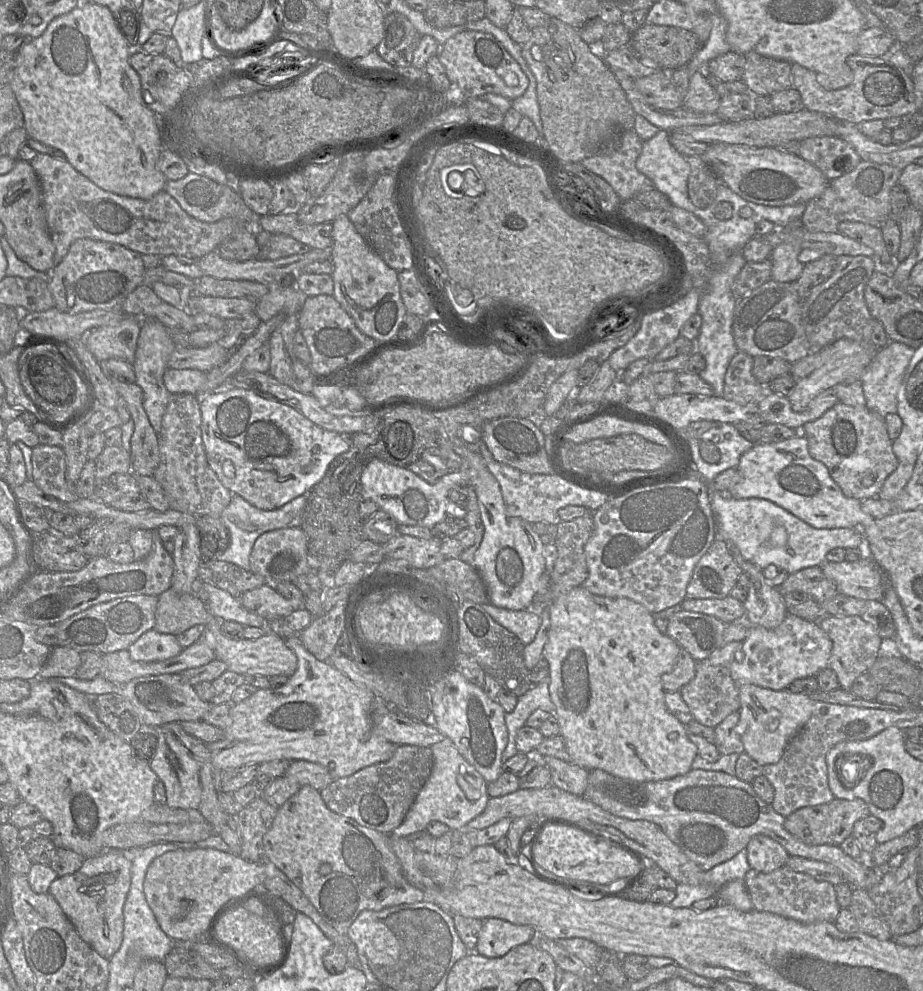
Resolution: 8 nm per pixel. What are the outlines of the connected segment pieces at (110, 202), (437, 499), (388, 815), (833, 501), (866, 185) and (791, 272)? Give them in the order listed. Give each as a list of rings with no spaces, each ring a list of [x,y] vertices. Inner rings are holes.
[[[38,153],[29,161],[35,170],[42,188],[42,204],[47,228],[55,246],[54,264],[59,264],[74,241],[88,238],[120,244],[141,255],[176,255],[200,259],[218,249],[223,240],[239,225],[233,218],[223,218],[214,223],[197,220],[186,213],[170,194],[160,191],[148,200],[120,196],[103,190],[77,171],[68,161]]]
[[[379,459],[369,461],[361,473],[361,497],[375,502],[380,510],[390,514],[398,524],[408,526],[422,526],[432,529],[446,516],[446,506],[449,501],[450,490],[457,485],[470,485],[468,469],[463,461],[462,467],[453,473],[449,473],[438,479],[434,484],[429,484],[413,472]]]
[[[396,745],[389,760],[367,766],[350,776],[335,779],[320,793],[333,812],[373,830],[391,834],[403,822],[428,779],[432,766],[433,753],[430,747]]]
[[[804,435],[801,437],[794,436],[775,443],[755,443],[751,449],[741,455],[737,470],[740,473],[741,480],[729,489],[728,495],[732,498],[762,498],[769,500],[810,526],[819,529],[855,527],[857,531],[864,535],[864,531],[876,521],[875,518],[862,511],[860,500],[846,497],[843,494],[823,463],[810,456],[808,441]]]
[[[861,161],[851,172],[829,182],[826,189],[817,197],[806,203],[805,211],[800,218],[800,225],[810,232],[838,232],[838,225],[843,221],[854,221],[882,228],[891,218],[890,191],[898,184],[902,170],[869,161]]]
[[[785,242],[773,247],[771,279],[782,283],[794,283],[801,275],[803,264],[797,259],[801,248],[796,242]]]

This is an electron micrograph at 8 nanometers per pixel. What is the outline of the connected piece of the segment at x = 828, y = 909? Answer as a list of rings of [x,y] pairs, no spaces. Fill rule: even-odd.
[[[786,865],[769,873],[751,868],[743,880],[753,909],[757,911],[770,912],[809,924],[817,921],[834,923],[841,909],[832,883],[816,880],[808,874],[793,871]]]

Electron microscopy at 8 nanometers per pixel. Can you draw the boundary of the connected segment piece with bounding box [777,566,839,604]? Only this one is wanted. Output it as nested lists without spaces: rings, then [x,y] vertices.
[[[821,566],[808,567],[789,574],[777,589],[781,595],[792,591],[805,593],[819,604],[839,593],[835,583],[825,577]]]

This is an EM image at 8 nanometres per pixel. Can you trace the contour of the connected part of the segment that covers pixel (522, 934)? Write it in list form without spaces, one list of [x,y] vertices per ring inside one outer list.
[[[499,918],[483,920],[475,952],[487,958],[502,957],[512,948],[535,942],[538,934],[529,925],[516,925]]]

